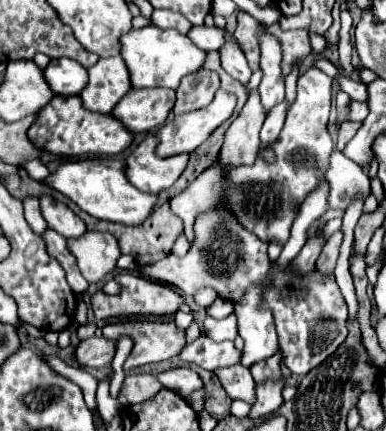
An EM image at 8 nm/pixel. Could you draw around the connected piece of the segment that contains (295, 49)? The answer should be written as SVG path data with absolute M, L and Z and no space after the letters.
M279 24L267 26L269 32L273 32L273 36L277 36L277 40L281 40L283 46L283 72L285 76L291 72L295 62L303 62L303 58L311 52L311 44L309 44L309 34L305 30L281 30Z

